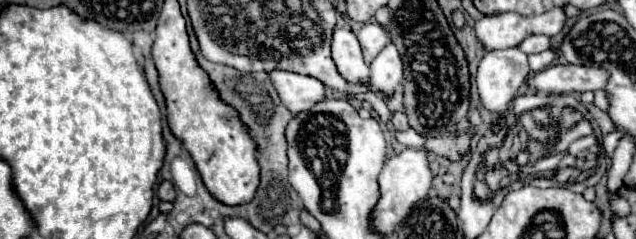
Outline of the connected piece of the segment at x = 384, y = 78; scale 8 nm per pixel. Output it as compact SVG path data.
M387 44L371 62L371 84L375 92L391 98L403 80L403 62L393 44Z

